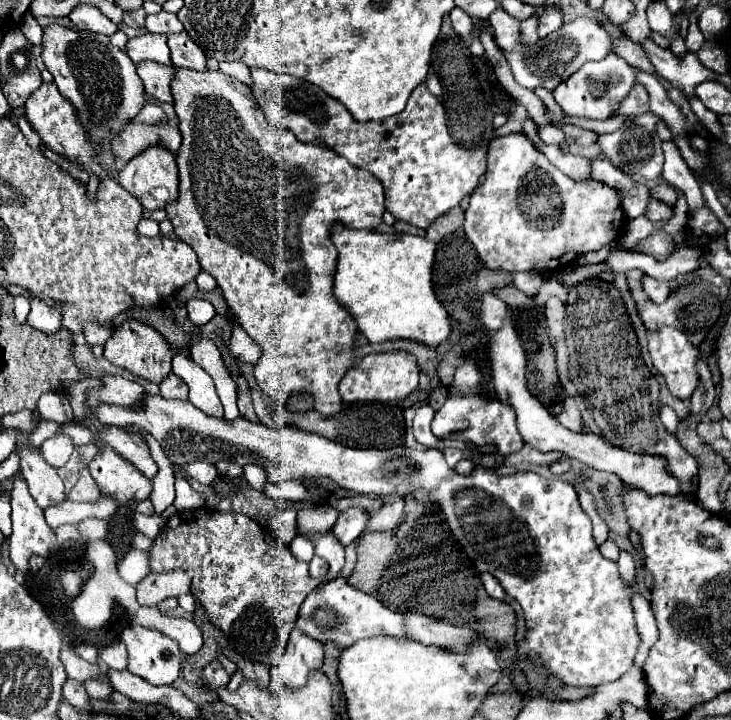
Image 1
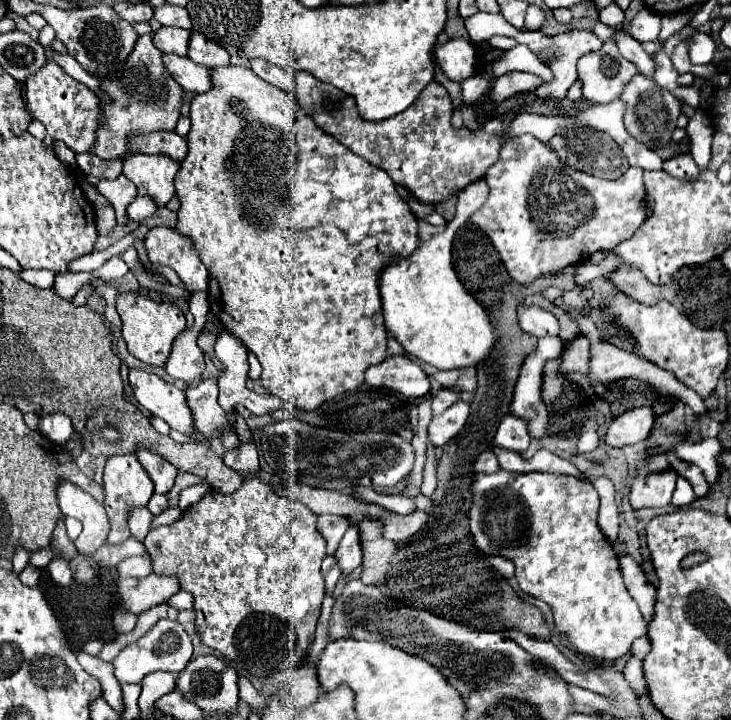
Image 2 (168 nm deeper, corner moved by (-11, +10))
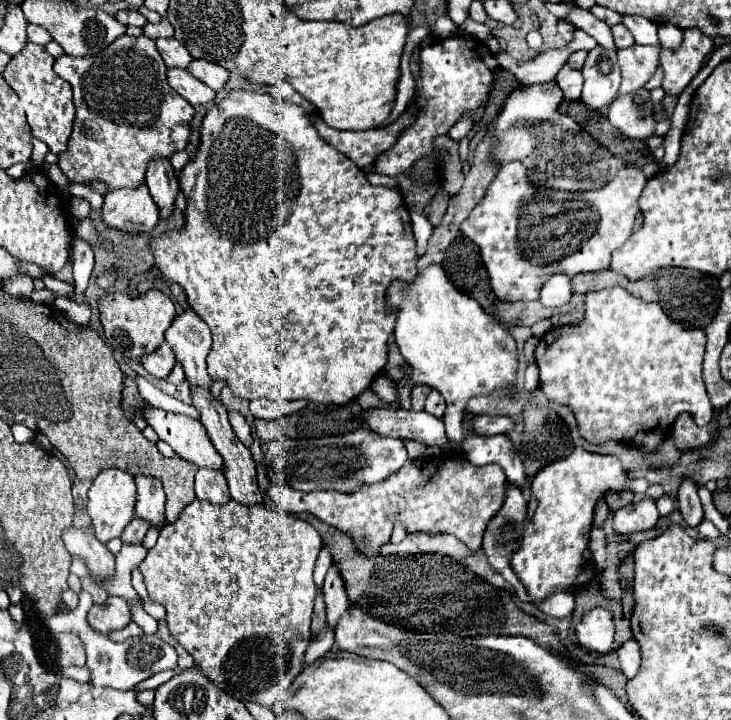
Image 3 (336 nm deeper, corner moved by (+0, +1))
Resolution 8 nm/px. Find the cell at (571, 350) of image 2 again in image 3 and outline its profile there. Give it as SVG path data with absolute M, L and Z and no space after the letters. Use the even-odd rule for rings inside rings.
M606 288L600 292L590 292L586 294L586 314L584 320L578 326L562 326L562 328L552 328L540 338L540 344L536 346L536 364L540 368L540 390L544 396L556 404L570 406L576 420L578 420L578 430L580 436L586 438L590 444L602 444L606 440L616 440L616 442L630 442L632 446L644 448L644 450L654 450L656 446L662 444L662 438L670 424L678 418L678 414L688 412L694 416L698 426L706 426L712 420L714 408L708 400L706 388L704 388L704 376L702 376L702 358L704 358L704 346L706 346L706 334L702 330L684 330L678 322L670 320L660 304L648 304L640 298L630 296L624 288Z

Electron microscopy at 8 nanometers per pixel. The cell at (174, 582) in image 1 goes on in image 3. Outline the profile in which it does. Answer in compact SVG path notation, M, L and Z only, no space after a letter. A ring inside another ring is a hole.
M110 596L106 604L102 606L92 606L88 612L88 624L102 632L108 634L112 630L120 630L132 622L132 612L130 612L130 602L122 596Z

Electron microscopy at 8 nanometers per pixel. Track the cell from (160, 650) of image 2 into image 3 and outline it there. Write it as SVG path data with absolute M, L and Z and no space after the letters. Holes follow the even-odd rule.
M86 590L80 592L80 604L74 610L62 612L64 614L64 624L68 624L68 628L64 628L62 632L76 632L76 636L82 640L84 648L86 648L86 666L90 668L92 676L90 682L94 686L108 686L108 688L116 688L116 690L132 690L138 682L142 682L144 678L150 678L156 672L162 670L176 670L176 660L178 654L176 650L166 644L164 640L160 640L156 634L154 636L138 636L138 638L128 638L124 642L112 642L106 638L106 634L100 634L96 630L92 630L86 622L86 606L92 606L92 598Z

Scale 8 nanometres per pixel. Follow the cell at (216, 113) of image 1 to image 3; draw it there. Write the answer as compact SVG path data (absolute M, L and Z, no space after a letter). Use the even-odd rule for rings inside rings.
M230 90L226 98L214 104L200 126L200 148L190 162L178 172L180 192L186 196L184 228L168 230L150 240L150 250L160 274L184 288L190 308L210 326L212 350L206 358L212 380L224 380L232 392L246 400L306 400L310 404L346 404L362 394L372 378L384 370L386 344L394 328L394 316L386 312L386 288L394 278L410 282L416 270L416 240L410 226L410 212L398 190L386 186L372 186L366 174L350 162L344 154L328 146L308 120L302 106L282 102L270 94L250 90Z

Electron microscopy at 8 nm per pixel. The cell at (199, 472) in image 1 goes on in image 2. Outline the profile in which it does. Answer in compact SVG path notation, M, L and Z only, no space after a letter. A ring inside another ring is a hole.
M241 441L237 449L223 453L223 461L241 473L241 487L233 495L209 491L177 523L149 531L143 543L151 555L153 571L177 577L179 587L193 595L195 629L203 645L219 651L245 677L271 677L279 671L295 669L313 641L325 597L321 577L325 539L317 531L319 517L311 509L295 499L277 495L269 483L259 479L257 447L253 441Z

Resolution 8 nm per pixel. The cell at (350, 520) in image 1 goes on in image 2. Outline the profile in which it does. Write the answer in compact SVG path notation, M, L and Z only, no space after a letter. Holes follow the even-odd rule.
M349 525L347 533L343 535L339 549L335 551L333 557L345 577L349 577L361 565L363 553L361 553L361 545L359 545L359 533L355 533L355 525Z

